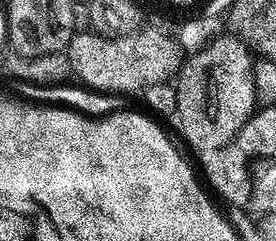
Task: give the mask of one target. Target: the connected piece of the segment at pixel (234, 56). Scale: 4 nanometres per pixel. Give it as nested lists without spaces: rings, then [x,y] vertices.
[[[227,39],[216,42],[203,54],[190,55],[187,62],[182,91],[177,92],[175,105],[179,130],[184,140],[198,152],[220,150],[241,132],[257,109],[252,51]]]

